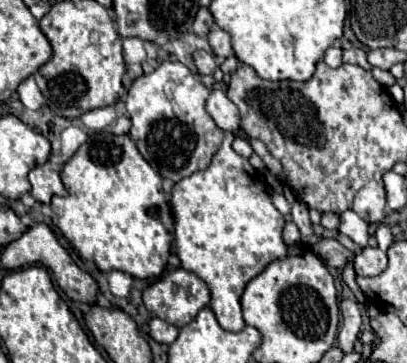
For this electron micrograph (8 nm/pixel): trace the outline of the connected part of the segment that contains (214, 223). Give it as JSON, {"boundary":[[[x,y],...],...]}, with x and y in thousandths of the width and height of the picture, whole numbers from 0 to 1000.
{"boundary":[[[553,364],[538,419],[523,430],[523,446],[425,512],[420,567],[430,590],[430,689],[445,716],[445,733],[484,755],[518,799],[518,854],[533,871],[533,887],[548,909],[592,915],[602,904],[597,876],[577,876],[577,860],[592,860],[592,810],[617,766],[627,766],[666,716],[695,711],[705,678],[690,661],[690,634],[700,617],[695,590],[671,567],[666,540],[631,507],[617,479],[612,446],[587,430],[572,408],[572,369]]]}

